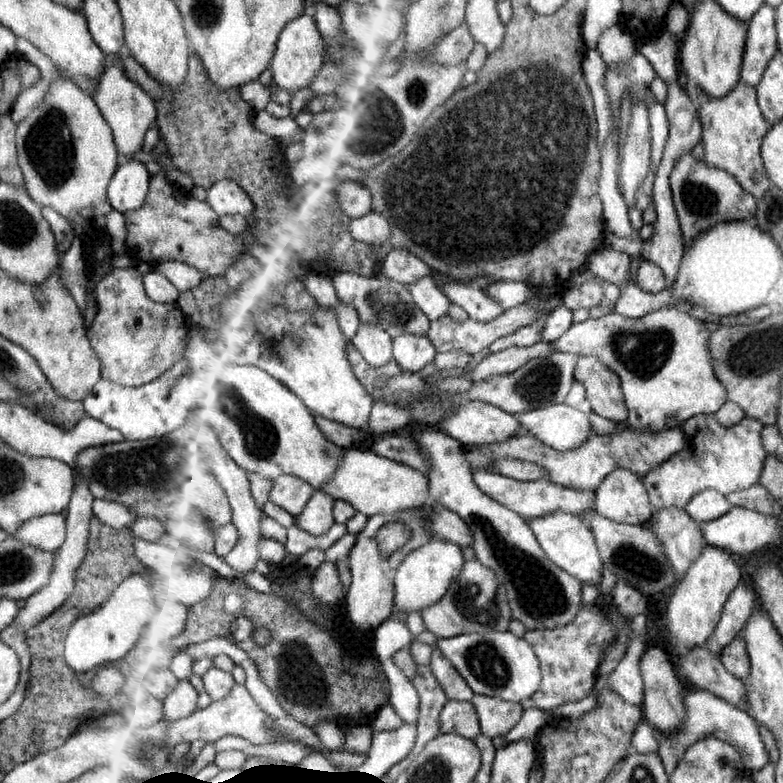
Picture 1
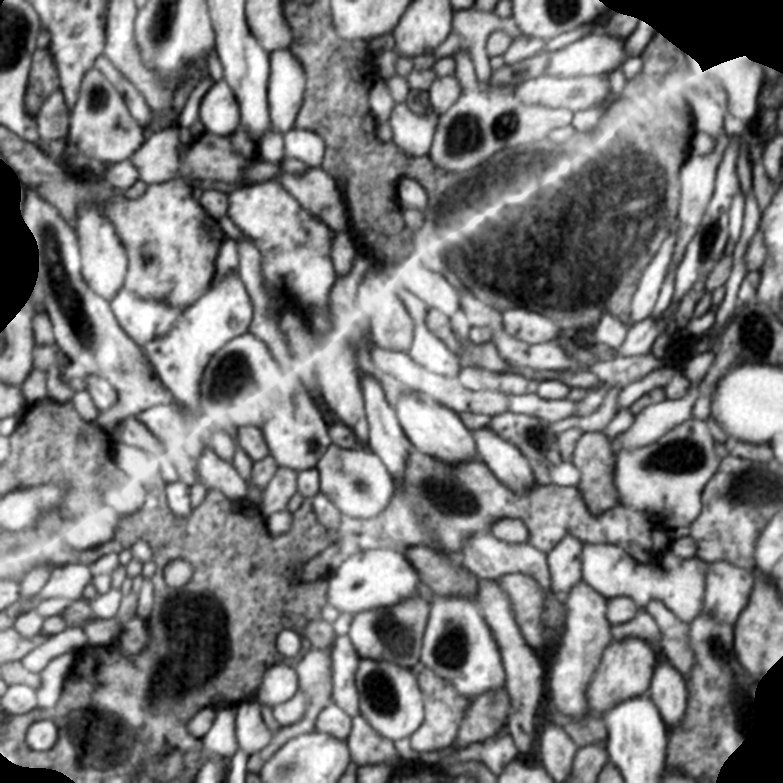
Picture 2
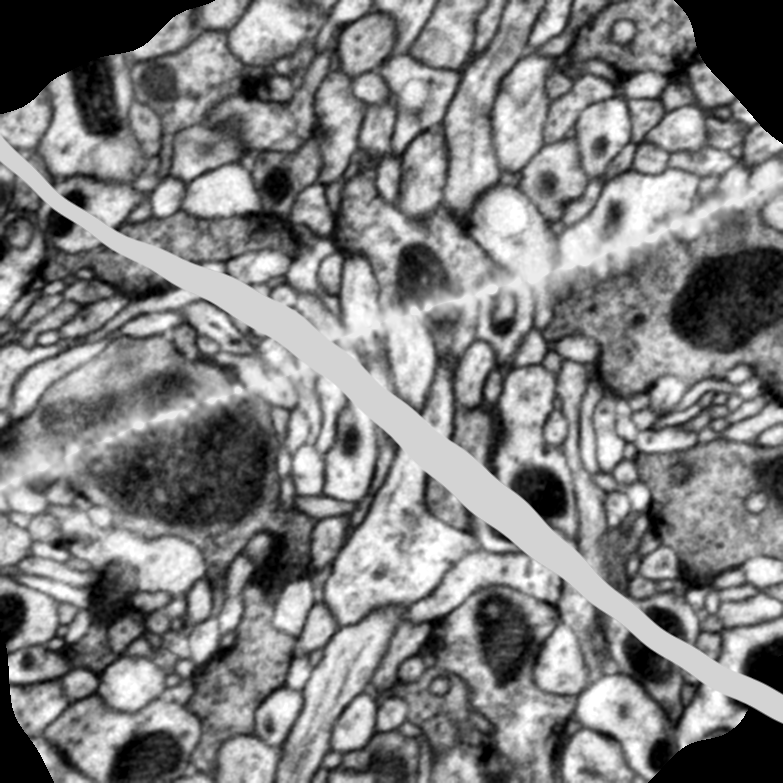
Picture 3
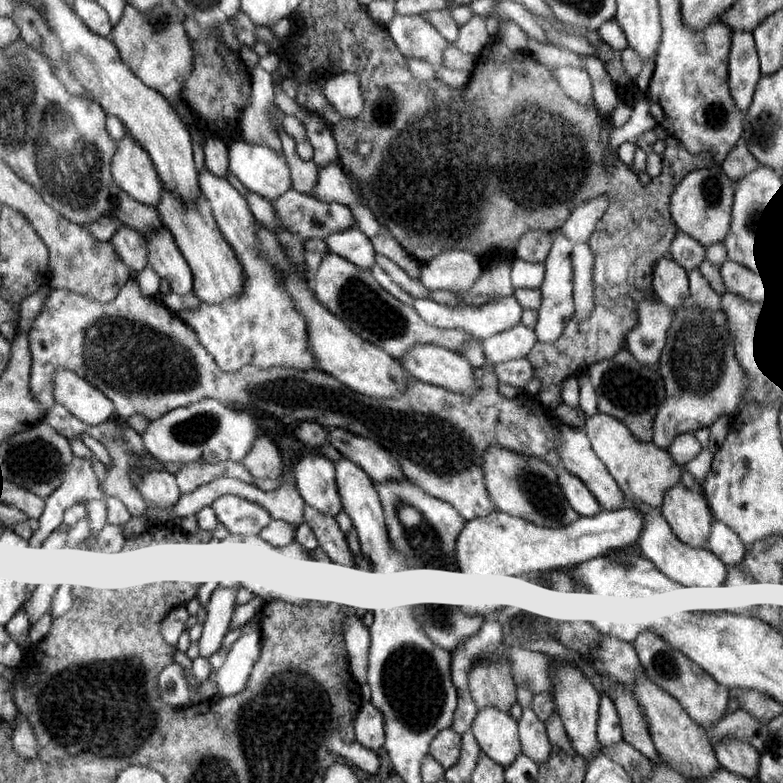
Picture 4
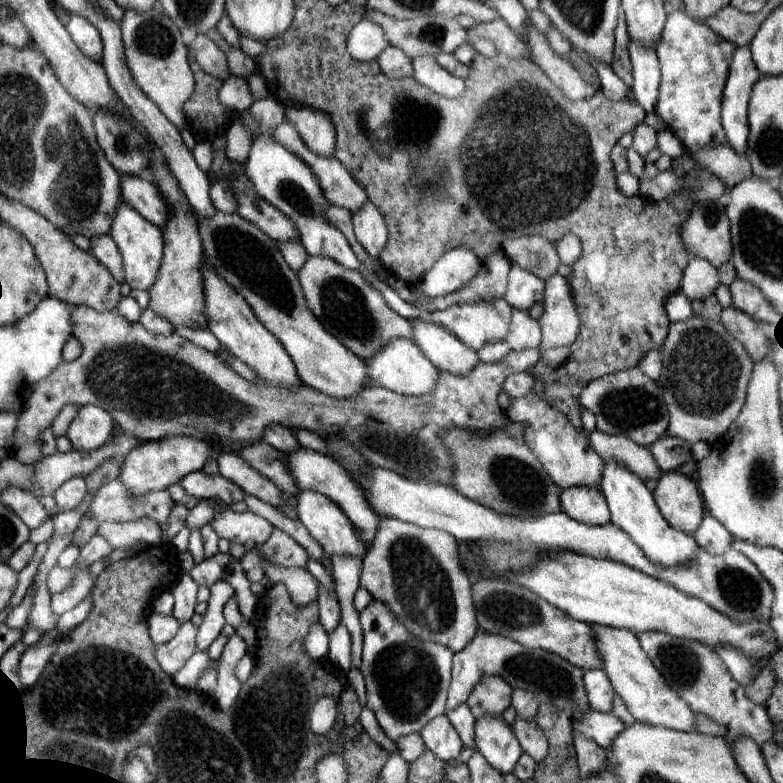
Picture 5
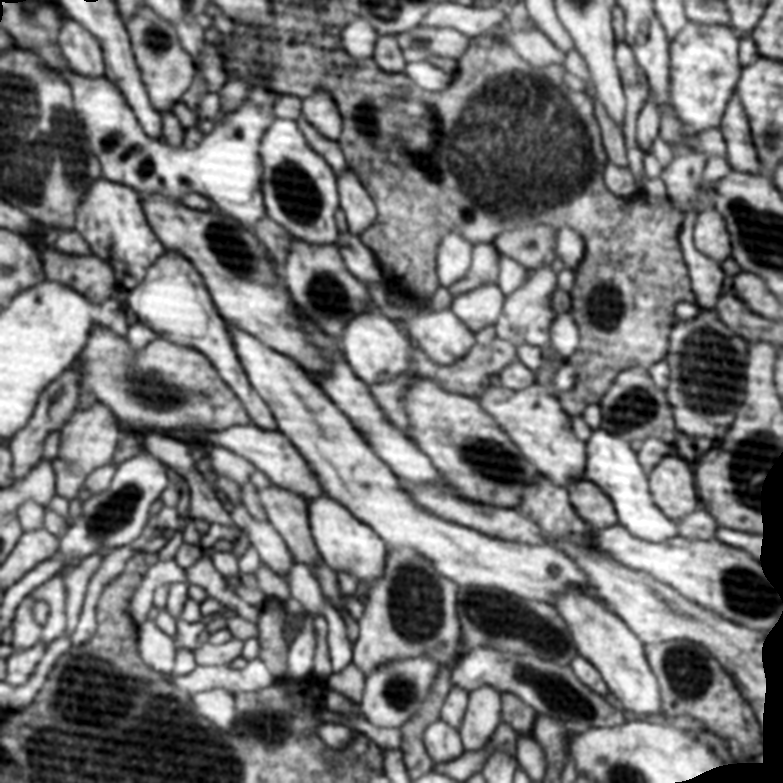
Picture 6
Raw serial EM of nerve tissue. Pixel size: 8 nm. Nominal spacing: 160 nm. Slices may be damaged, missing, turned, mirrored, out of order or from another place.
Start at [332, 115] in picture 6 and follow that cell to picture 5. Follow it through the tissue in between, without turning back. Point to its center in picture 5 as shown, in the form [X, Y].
[318, 131]

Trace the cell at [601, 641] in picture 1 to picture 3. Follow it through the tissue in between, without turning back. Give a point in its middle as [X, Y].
[561, 115]

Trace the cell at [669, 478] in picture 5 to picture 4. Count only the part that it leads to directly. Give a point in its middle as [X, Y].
[685, 511]

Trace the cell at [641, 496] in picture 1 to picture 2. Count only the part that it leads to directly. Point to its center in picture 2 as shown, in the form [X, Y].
[565, 562]

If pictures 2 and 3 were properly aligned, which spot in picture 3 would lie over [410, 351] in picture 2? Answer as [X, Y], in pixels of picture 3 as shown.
[359, 422]

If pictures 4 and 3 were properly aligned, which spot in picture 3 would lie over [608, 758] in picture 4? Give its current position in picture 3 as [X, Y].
[579, 19]

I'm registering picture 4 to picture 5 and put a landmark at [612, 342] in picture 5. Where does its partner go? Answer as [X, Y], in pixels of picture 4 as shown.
[612, 322]

